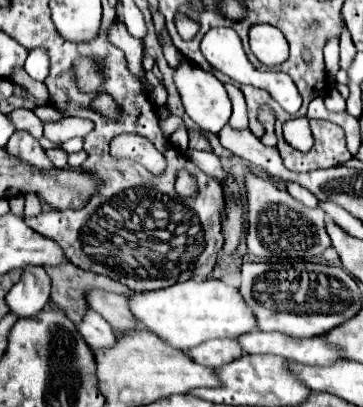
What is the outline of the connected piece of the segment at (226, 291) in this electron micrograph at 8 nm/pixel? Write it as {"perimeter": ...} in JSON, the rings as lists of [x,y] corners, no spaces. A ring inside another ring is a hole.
{"perimeter":[[[186,280],[156,292],[142,292],[130,298],[130,310],[146,330],[184,352],[212,338],[238,338],[256,330],[256,316],[238,288],[222,280]]]}

